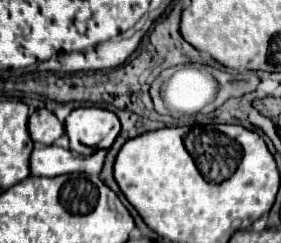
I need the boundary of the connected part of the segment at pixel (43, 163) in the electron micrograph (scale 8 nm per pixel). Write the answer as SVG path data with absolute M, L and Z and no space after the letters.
M58 145L38 147L30 155L30 171L32 175L40 175L40 177L56 177L56 175L76 173L76 171L98 175L104 163L104 155L106 151L96 151L90 157L78 159L72 151L62 149Z

